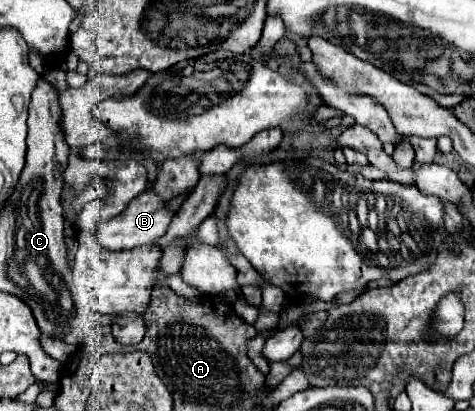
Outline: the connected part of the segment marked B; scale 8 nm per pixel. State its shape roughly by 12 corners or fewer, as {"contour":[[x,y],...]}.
{"contour":[[153,189],[99,225],[111,251],[155,243],[175,211]]}

